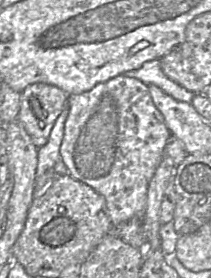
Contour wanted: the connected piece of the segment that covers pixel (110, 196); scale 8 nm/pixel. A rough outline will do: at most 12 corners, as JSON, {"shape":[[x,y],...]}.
{"shape":[[121,74],[69,95],[60,156],[142,219],[171,134],[148,85]]}

